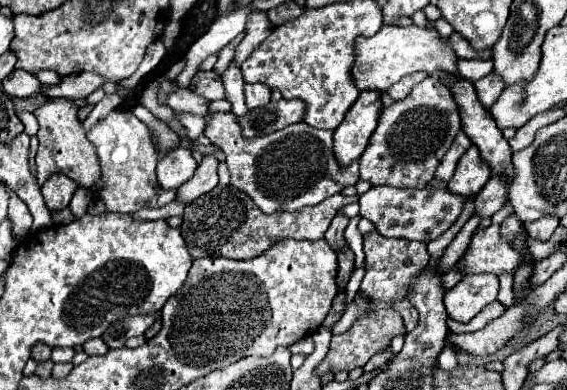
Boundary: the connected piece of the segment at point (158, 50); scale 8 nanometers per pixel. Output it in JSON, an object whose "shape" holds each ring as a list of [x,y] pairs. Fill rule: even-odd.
{"shape":[[[156,40],[151,44],[136,72],[129,78],[122,80],[118,85],[122,88],[133,88],[137,86],[142,78],[153,71],[162,61],[166,53],[166,48],[162,41]]]}

